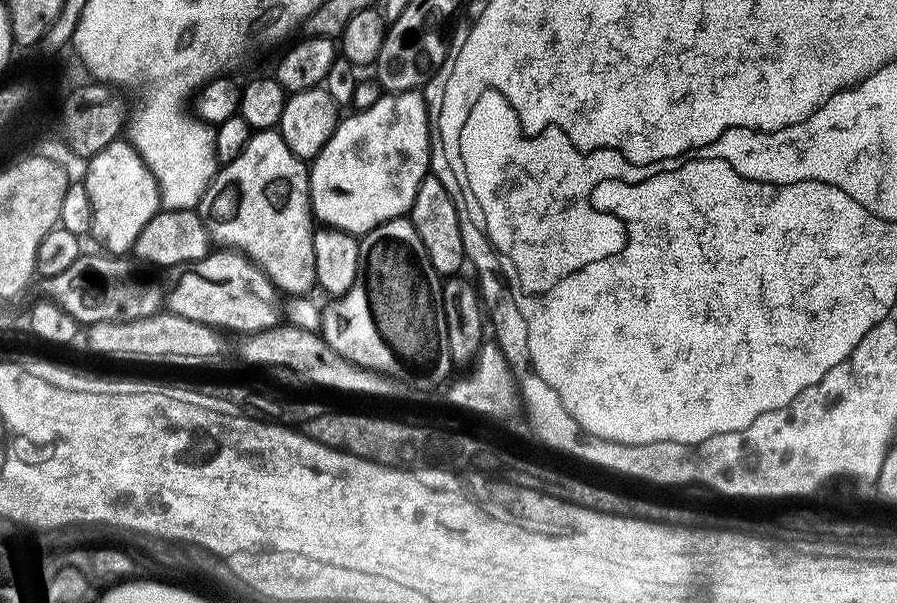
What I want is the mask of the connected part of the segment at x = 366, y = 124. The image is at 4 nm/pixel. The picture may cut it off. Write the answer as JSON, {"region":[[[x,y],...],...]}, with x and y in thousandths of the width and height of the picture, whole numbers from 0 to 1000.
{"region":[[[467,151],[425,158],[424,166],[417,169],[417,176],[402,186],[394,184],[391,191],[385,199],[382,194],[376,204],[372,222],[366,231],[363,242],[347,267],[343,287],[343,320],[348,325],[348,357],[358,373],[391,385],[394,391],[400,395],[407,385],[417,381],[423,371],[429,371],[431,365],[445,365],[452,355],[458,353],[462,322],[466,322],[466,308],[479,285],[479,207],[474,161]]]}

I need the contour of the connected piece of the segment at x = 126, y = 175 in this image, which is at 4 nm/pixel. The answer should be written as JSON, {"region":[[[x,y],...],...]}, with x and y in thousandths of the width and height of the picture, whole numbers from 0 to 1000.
{"region":[[[132,229],[126,239],[116,239],[111,254],[101,260],[97,267],[98,287],[91,294],[91,303],[96,322],[100,322],[100,338],[103,342],[103,381],[101,390],[108,391],[118,410],[119,416],[138,418],[151,406],[154,388],[163,375],[163,368],[167,368],[167,362],[172,362],[174,353],[179,350],[178,312],[174,307],[172,289],[163,275],[163,269],[142,231]]]}

